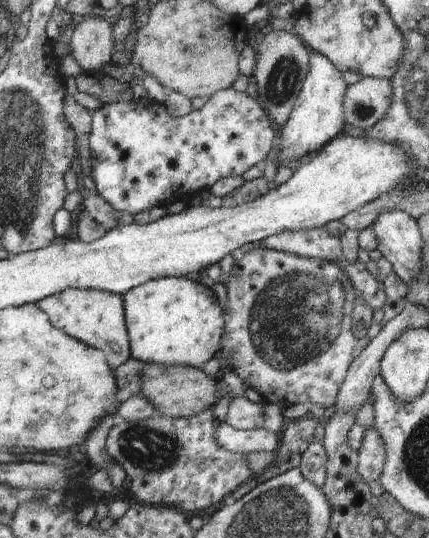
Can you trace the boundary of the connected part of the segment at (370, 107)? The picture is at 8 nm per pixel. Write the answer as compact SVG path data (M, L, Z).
M364 77L345 88L343 118L348 127L369 129L389 110L393 86L388 79Z

